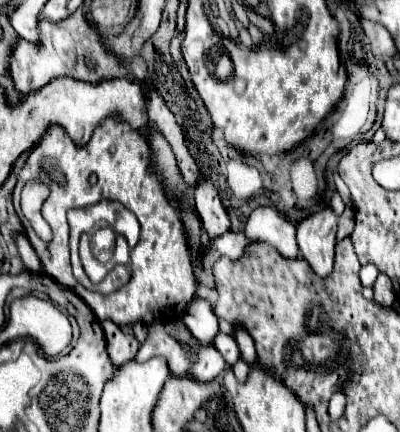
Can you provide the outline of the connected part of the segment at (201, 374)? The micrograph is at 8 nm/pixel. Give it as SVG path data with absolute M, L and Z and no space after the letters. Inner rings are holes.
M190 341L190 347L196 355L196 361L194 361L192 373L190 373L194 379L212 381L214 377L218 377L224 371L226 363L220 357L220 353L216 353L214 345L208 345L208 349L204 349L204 347L198 347L196 341Z

